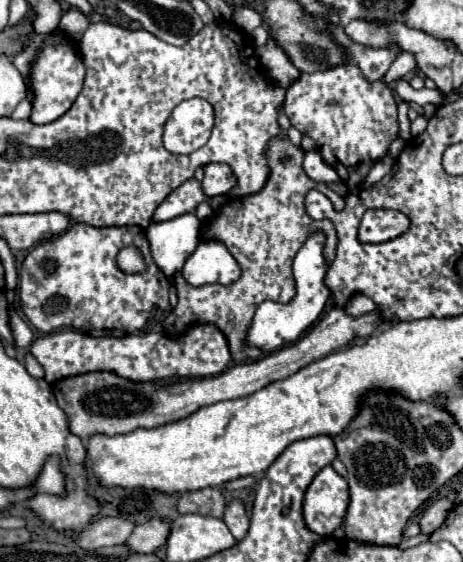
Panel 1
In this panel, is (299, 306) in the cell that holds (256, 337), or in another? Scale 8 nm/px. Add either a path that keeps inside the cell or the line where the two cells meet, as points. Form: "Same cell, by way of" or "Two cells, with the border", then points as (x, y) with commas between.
Same cell, by way of (272, 328), (288, 325)

